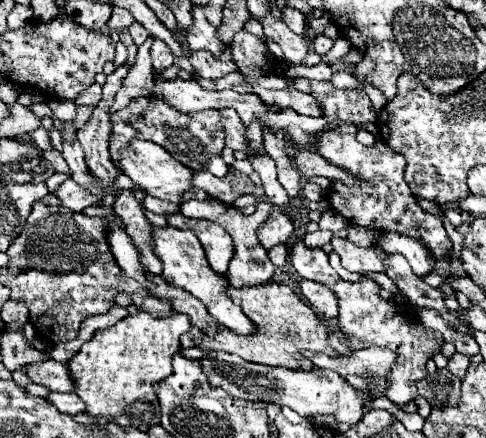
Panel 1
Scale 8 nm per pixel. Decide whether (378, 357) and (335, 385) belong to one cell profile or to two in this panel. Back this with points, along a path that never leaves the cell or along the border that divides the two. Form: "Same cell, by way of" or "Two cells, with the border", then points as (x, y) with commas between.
Two cells, with the border (313, 367), (330, 369), (337, 372), (354, 388), (372, 393), (373, 398)

